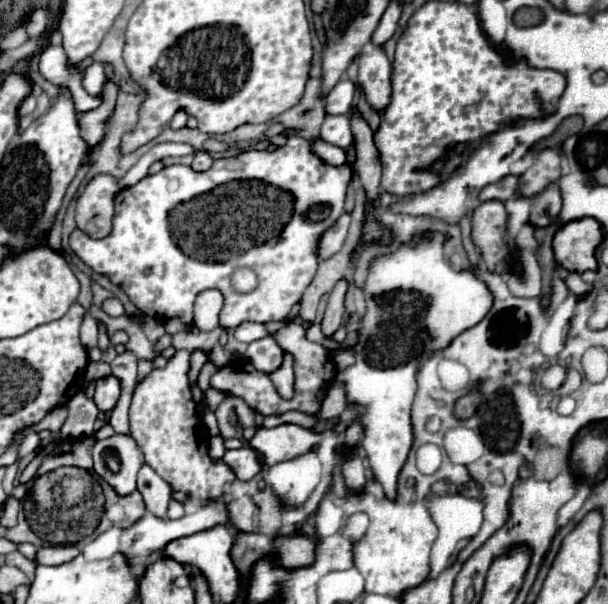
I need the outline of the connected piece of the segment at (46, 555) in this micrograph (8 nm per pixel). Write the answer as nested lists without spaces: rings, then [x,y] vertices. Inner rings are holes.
[[[53,545],[53,547],[39,547],[37,551],[37,563],[41,565],[63,565],[79,555],[79,549],[75,545]]]

